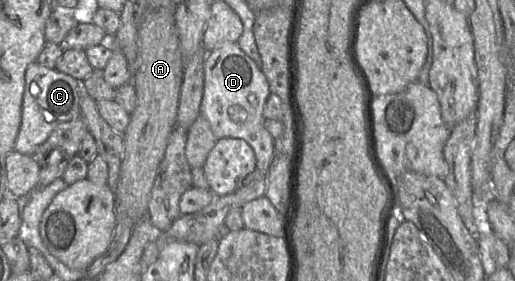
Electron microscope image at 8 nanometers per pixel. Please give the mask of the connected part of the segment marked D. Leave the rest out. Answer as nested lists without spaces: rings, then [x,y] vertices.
[[[222,42],[208,52],[204,61],[204,90],[200,104],[200,114],[209,122],[217,140],[239,138],[254,150],[256,168],[262,176],[254,180],[245,192],[246,202],[265,196],[267,174],[274,158],[273,136],[264,127],[264,105],[270,94],[269,85],[261,68],[247,56],[235,42]]]

